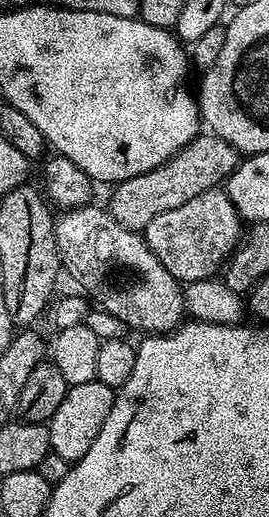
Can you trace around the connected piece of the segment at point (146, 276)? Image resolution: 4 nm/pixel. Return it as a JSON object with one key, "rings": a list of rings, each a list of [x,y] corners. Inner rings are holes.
{"rings":[[[97,204],[66,208],[61,214],[54,220],[61,269],[65,273],[67,270],[87,290],[82,289],[91,299],[98,298],[99,304],[116,321],[127,322],[134,330],[143,330],[143,335],[169,334],[178,329],[184,318],[182,286],[164,268],[164,264],[156,260],[139,231],[126,230],[116,224],[109,209],[102,207],[101,210]],[[113,270],[127,270],[134,274],[130,287],[122,286],[117,290],[112,283],[106,282],[106,274]]]}

